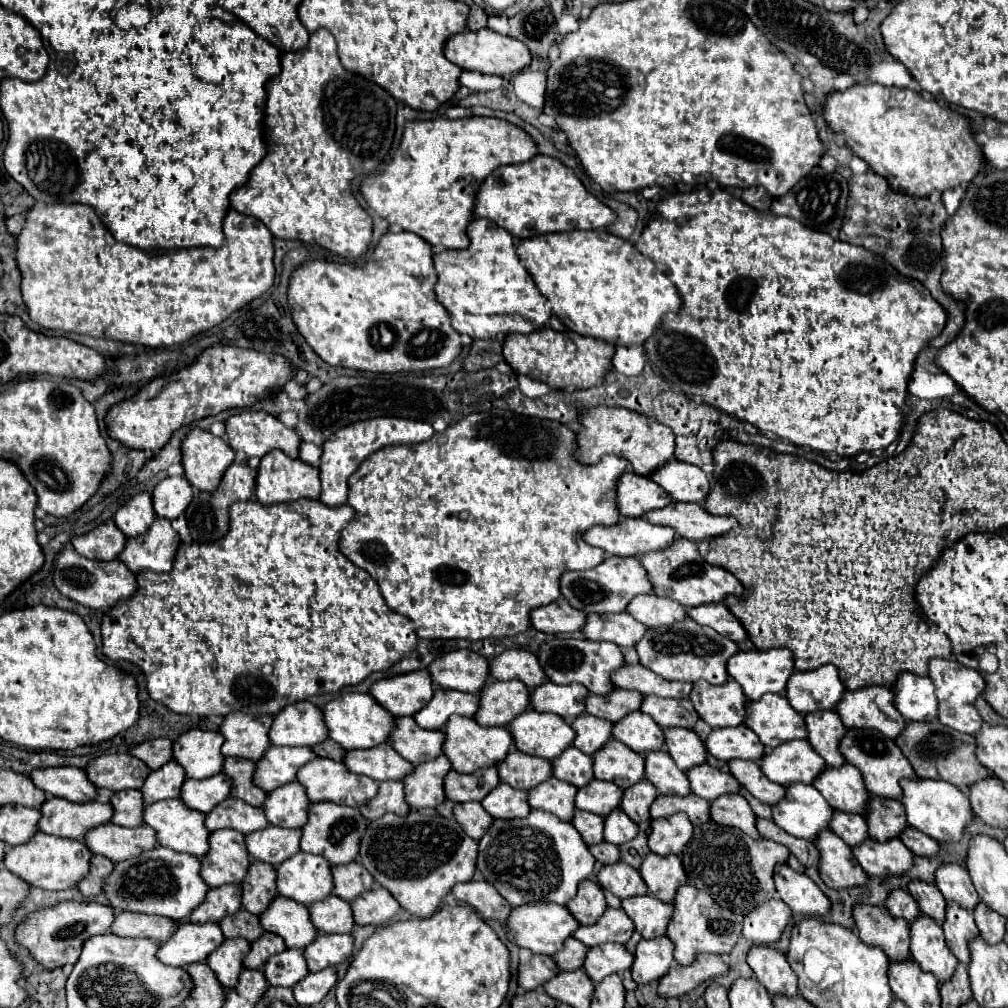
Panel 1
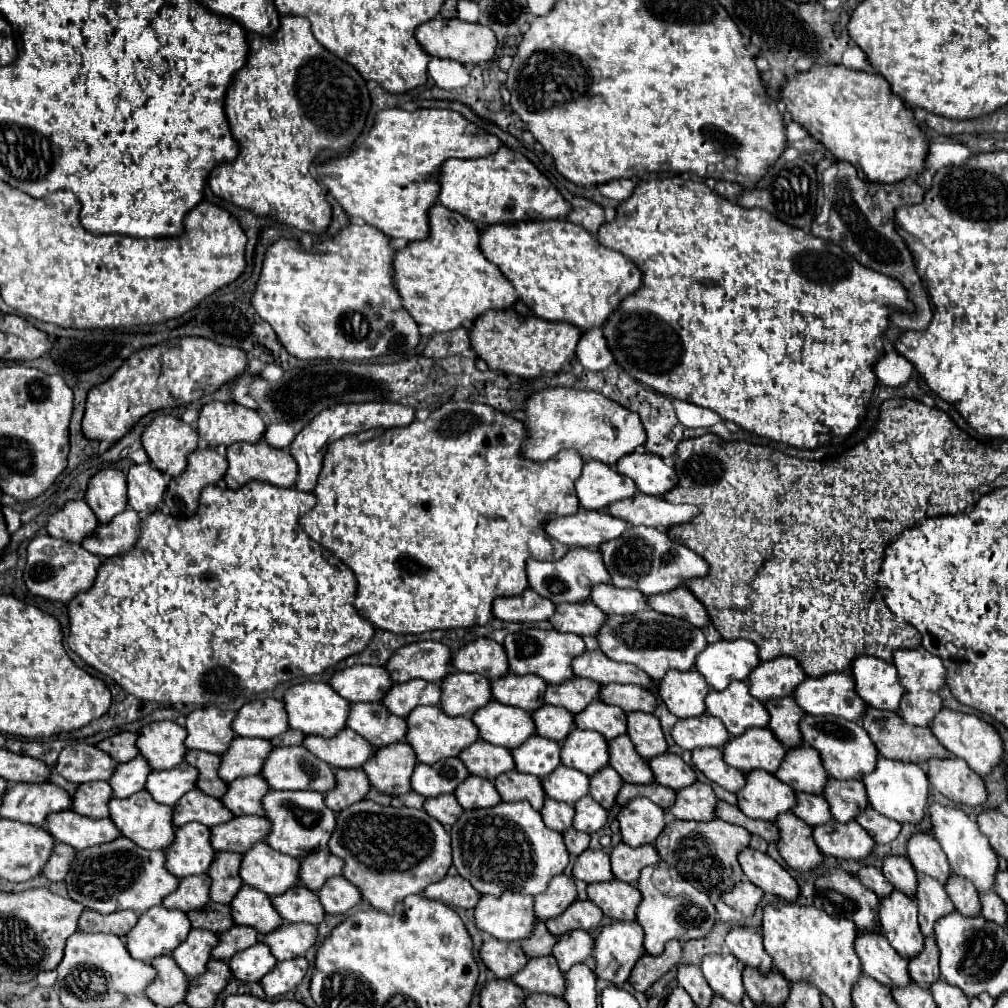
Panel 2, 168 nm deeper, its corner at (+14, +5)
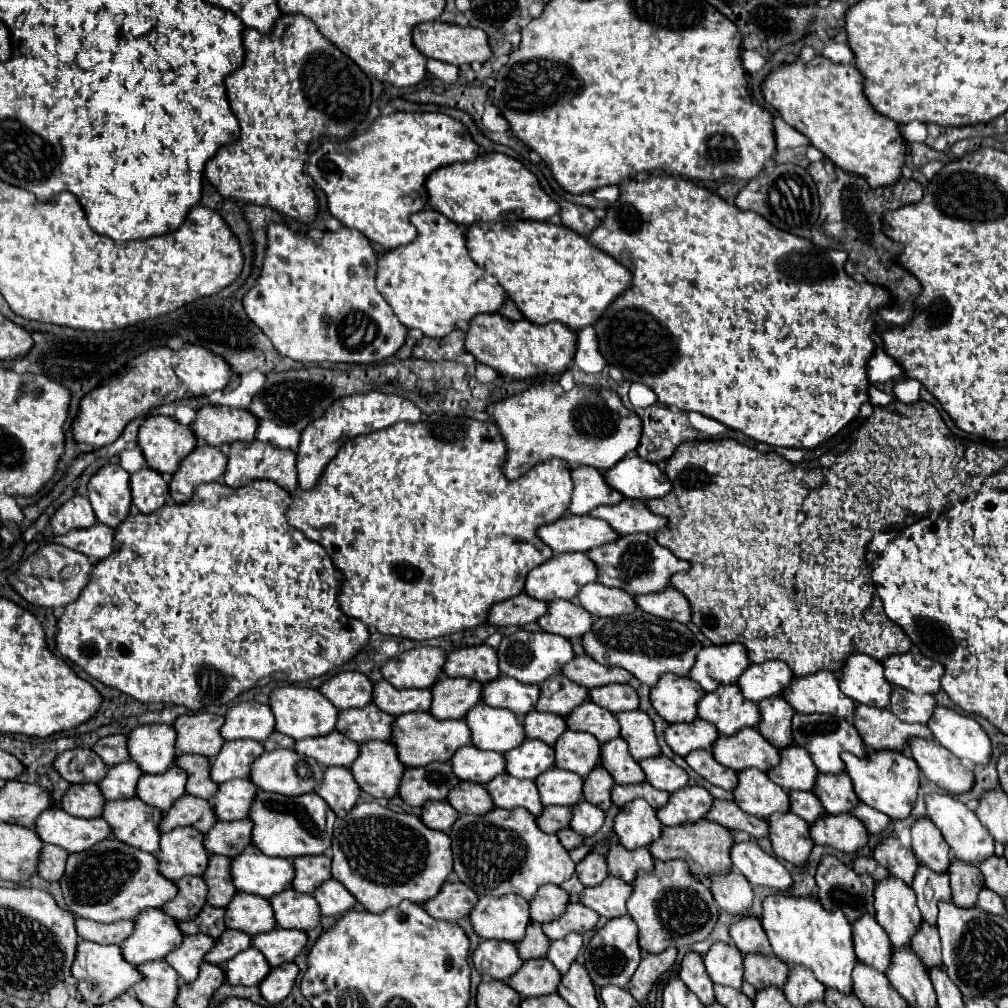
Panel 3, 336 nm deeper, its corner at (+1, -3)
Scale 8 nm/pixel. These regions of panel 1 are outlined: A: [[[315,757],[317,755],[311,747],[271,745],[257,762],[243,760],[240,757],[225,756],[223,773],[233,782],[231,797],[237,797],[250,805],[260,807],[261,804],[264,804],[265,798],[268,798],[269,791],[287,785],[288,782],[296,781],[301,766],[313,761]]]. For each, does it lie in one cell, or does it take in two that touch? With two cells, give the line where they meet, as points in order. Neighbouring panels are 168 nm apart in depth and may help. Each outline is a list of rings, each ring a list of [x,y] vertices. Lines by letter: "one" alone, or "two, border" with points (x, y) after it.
A: two, border (256, 762), (252, 779), (267, 792)

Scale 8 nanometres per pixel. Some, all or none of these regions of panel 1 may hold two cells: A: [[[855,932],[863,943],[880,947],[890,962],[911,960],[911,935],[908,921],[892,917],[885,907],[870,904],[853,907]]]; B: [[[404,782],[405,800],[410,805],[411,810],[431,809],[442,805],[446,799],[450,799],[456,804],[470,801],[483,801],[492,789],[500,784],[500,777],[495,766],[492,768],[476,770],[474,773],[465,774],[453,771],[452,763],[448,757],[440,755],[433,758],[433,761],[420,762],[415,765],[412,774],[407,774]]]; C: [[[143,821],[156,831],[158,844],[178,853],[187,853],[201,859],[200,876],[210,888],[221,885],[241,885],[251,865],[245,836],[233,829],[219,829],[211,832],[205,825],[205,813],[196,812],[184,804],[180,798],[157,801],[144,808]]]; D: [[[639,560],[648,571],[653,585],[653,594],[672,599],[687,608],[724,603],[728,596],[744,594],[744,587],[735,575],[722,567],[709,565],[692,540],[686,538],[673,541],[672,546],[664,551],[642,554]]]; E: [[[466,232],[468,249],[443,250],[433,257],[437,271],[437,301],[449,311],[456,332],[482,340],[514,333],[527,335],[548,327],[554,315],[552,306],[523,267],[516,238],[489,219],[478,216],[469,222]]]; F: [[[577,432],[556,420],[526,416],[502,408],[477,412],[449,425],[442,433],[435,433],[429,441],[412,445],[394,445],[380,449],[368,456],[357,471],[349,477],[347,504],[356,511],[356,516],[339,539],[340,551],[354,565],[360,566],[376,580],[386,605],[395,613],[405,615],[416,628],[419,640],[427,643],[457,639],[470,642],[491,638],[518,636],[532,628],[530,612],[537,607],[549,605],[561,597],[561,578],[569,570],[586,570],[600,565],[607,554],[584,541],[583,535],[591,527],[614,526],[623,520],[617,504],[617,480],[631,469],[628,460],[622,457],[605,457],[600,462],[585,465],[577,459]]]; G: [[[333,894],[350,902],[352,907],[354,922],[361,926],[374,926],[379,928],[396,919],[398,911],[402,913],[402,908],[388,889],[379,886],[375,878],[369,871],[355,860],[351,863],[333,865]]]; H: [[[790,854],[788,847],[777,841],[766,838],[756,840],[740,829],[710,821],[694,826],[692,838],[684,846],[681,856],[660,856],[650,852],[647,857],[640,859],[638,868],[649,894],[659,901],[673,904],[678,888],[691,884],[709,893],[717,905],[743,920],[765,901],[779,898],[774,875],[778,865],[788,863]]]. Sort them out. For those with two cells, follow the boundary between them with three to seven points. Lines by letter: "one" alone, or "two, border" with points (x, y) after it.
A: one
B: two, border (452, 771), (443, 779), (443, 790), (446, 798)
C: two, border (211, 832), (208, 837), (208, 850), (200, 858)
D: one
E: one
F: one
G: two, border (378, 885), (361, 893), (350, 902)
H: two, border (681, 856), (680, 860), (689, 883)

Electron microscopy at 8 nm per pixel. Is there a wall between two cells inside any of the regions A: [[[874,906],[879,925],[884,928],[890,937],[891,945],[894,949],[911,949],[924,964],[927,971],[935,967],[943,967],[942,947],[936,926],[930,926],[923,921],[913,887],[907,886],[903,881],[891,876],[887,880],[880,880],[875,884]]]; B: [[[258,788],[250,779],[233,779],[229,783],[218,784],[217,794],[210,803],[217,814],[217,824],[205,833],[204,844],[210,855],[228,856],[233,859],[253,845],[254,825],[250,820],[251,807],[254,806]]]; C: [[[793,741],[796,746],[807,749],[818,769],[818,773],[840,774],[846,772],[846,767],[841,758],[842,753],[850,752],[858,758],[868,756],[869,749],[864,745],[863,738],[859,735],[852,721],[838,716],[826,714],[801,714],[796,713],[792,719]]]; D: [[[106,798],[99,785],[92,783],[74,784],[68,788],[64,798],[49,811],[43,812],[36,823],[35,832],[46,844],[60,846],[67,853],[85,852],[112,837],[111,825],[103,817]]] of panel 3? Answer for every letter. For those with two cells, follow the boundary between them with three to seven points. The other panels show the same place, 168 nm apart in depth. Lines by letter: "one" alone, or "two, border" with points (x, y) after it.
A: two, border (924, 921), (910, 940), (911, 948)
B: two, border (249, 819), (233, 820), (218, 821)
C: one
D: two, border (59, 804), (64, 811), (72, 816), (101, 818)

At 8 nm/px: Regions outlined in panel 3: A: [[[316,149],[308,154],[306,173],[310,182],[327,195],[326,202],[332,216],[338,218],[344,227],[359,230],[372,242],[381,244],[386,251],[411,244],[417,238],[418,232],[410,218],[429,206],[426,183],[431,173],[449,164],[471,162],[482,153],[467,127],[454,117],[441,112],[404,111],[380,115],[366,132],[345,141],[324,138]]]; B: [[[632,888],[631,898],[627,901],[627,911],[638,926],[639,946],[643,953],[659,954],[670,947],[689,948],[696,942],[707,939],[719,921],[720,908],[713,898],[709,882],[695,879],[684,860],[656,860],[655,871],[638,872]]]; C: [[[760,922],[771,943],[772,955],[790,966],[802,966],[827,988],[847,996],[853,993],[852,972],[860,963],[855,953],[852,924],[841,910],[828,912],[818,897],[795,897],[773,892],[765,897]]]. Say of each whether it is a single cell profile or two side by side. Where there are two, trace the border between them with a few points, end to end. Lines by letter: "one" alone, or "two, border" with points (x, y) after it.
A: one
B: one
C: one

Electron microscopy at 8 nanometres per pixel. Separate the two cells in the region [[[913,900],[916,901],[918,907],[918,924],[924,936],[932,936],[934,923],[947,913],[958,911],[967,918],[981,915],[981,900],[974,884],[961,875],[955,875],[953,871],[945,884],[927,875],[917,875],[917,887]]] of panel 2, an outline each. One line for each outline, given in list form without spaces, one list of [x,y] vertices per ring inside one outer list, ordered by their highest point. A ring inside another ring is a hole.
[[[951,871],[945,882],[945,890],[955,906],[955,911],[962,913],[962,916],[972,918],[981,915],[979,892],[968,879]]]
[[[917,875],[913,900],[918,907],[918,924],[924,936],[932,936],[936,920],[955,911],[955,906],[946,893],[945,884],[927,875]]]

